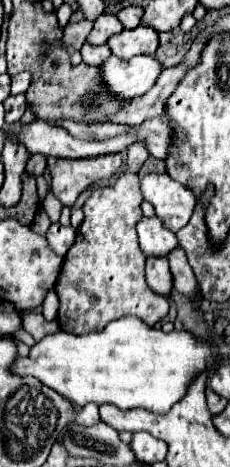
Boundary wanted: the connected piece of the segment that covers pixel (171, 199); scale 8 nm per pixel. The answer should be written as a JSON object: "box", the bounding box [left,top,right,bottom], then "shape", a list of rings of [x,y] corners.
{"box":[142,174,196,232],"shape":[[[146,174],[142,178],[142,196],[148,200],[156,216],[172,230],[178,232],[188,224],[190,214],[196,204],[196,196],[184,184],[172,180],[164,174]]]}

